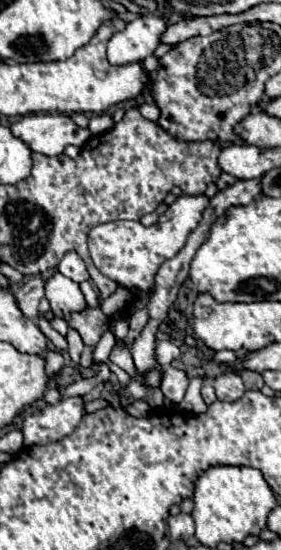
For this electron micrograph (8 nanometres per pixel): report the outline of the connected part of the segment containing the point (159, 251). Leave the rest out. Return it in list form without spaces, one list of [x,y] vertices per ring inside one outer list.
[[[182,194],[158,218],[158,224],[154,224],[150,228],[142,226],[138,220],[114,220],[114,222],[98,224],[88,234],[90,258],[104,276],[116,280],[120,286],[136,290],[136,294],[142,294],[142,292],[154,288],[154,276],[156,276],[160,264],[168,258],[174,258],[178,254],[178,250],[182,250],[188,234],[202,220],[202,212],[206,206],[208,206],[206,196]]]

